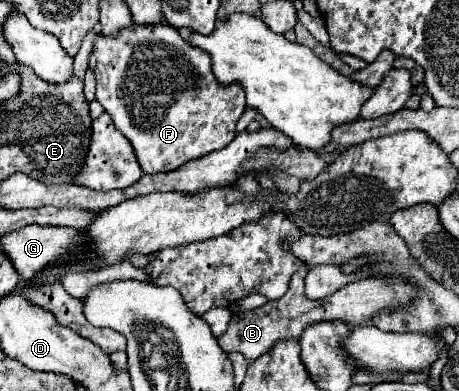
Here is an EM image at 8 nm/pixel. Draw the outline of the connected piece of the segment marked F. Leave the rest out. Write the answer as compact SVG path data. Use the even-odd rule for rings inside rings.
M167 23L133 25L119 29L115 35L99 33L89 55L89 67L97 79L97 101L111 115L115 127L131 141L143 173L169 173L191 159L227 147L245 111L243 89L219 85L211 73L211 57L183 41L179 31Z

